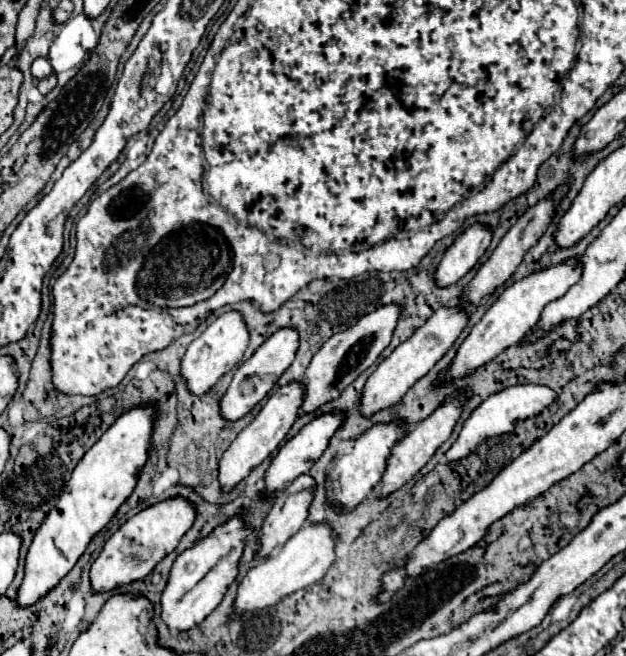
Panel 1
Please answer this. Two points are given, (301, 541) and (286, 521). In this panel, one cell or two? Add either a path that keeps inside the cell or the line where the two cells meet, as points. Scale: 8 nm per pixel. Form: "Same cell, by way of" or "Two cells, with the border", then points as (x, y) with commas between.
Two cells, with the border (267, 557), (276, 549), (276, 546), (286, 543), (309, 521)

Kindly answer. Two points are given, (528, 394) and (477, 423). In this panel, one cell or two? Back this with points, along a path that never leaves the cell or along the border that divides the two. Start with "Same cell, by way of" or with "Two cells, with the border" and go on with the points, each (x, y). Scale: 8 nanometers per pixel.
Same cell, by way of (502, 407)

